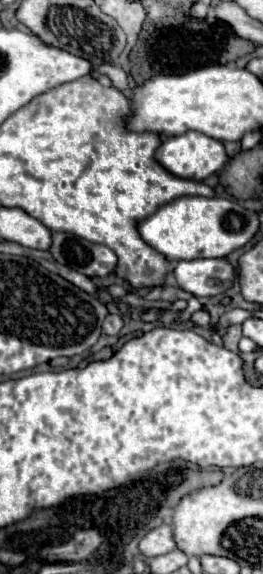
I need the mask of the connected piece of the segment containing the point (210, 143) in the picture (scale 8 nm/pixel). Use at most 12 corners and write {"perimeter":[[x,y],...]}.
{"perimeter":[[200,132],[166,138],[154,158],[170,174],[220,172],[222,142]]}

